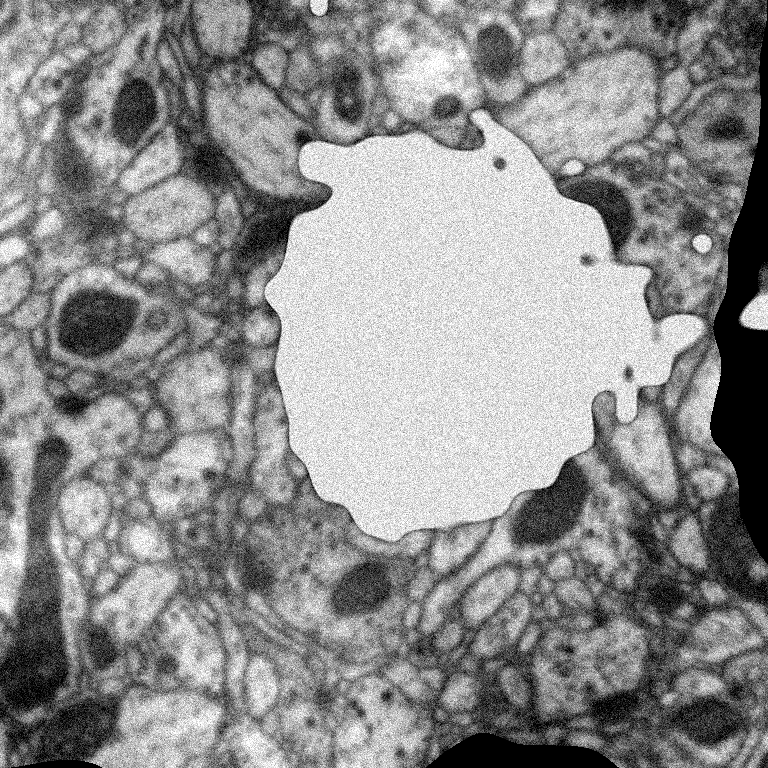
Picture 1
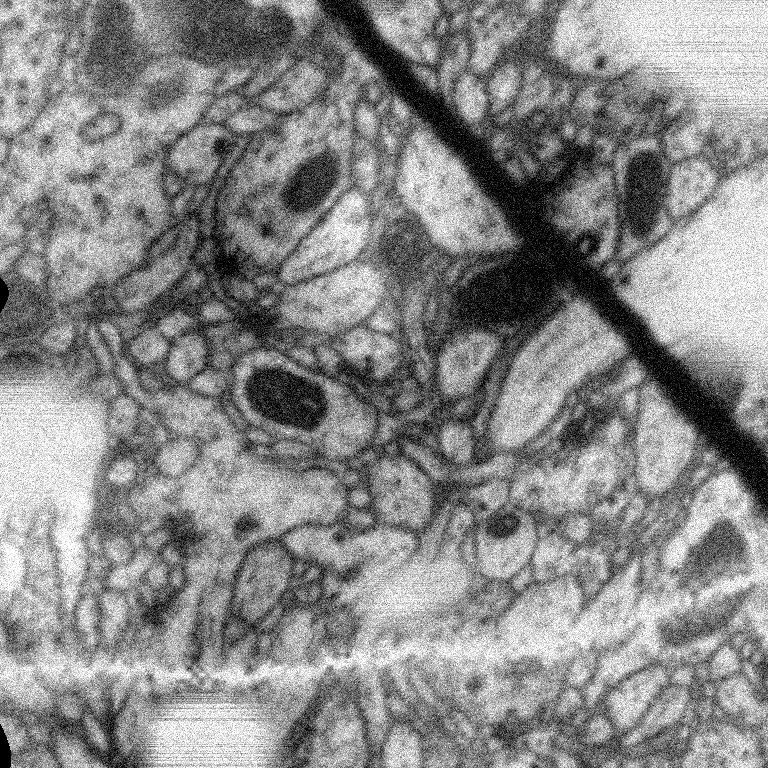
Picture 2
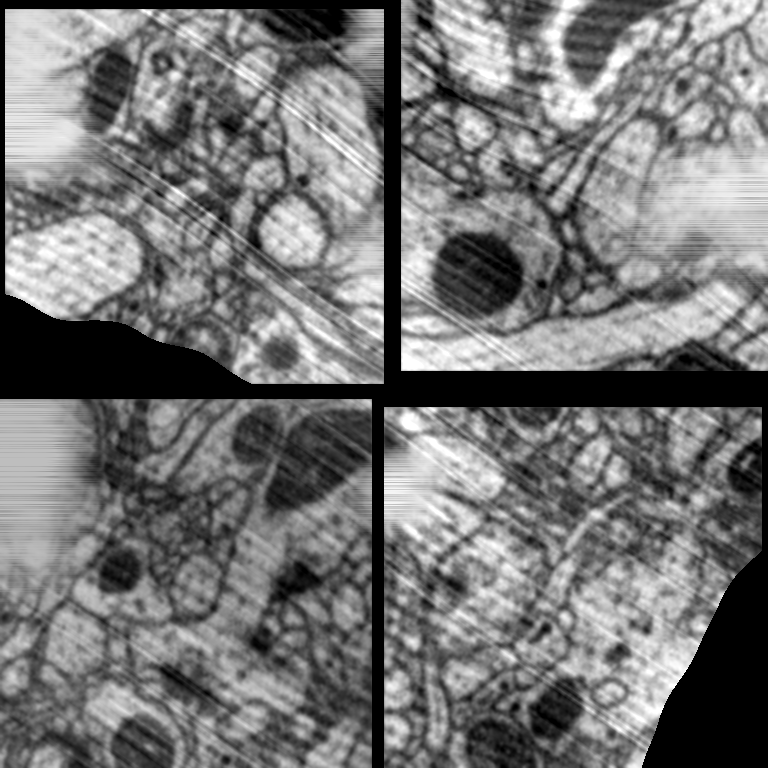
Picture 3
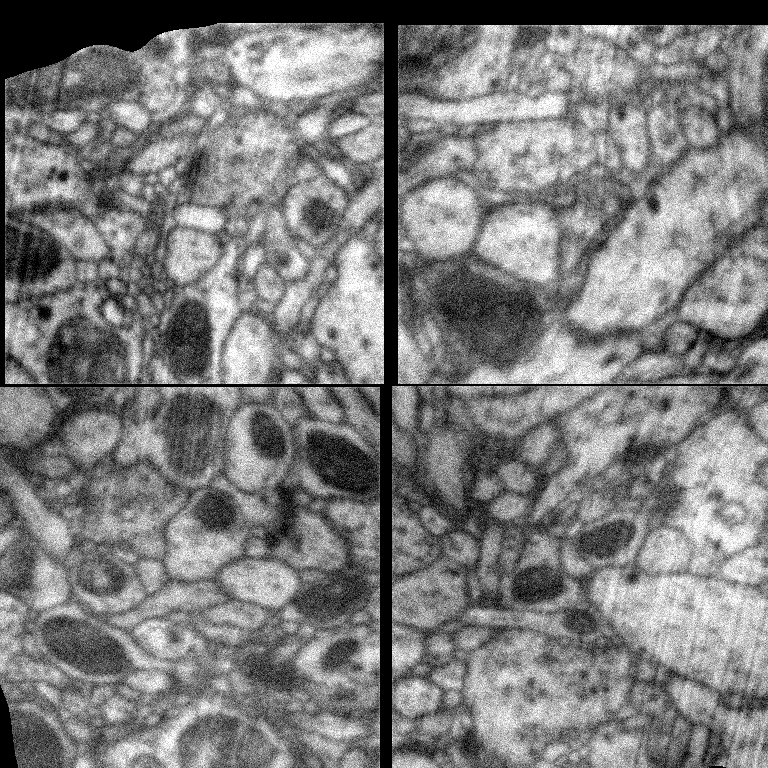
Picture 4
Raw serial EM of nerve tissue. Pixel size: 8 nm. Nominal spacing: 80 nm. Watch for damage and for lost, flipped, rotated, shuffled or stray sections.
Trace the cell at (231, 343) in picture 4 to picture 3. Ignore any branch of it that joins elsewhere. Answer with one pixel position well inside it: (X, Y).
(74, 641)

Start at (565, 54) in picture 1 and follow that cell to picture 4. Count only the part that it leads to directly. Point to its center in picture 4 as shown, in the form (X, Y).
(663, 552)

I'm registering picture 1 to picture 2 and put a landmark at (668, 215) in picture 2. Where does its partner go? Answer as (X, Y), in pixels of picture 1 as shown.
(524, 83)

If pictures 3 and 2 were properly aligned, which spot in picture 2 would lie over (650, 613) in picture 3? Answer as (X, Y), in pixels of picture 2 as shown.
(83, 216)

